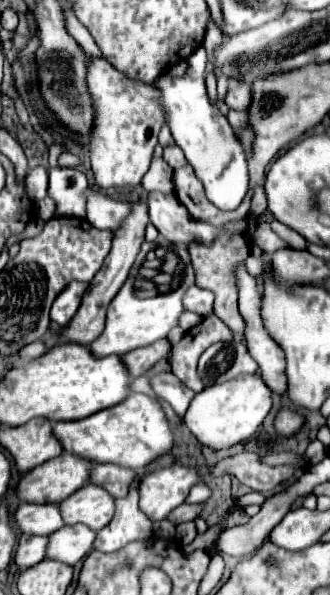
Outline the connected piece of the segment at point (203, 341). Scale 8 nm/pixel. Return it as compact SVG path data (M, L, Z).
M212 313L204 317L200 325L194 329L186 331L184 337L172 347L172 357L170 357L170 367L172 373L194 393L200 393L204 389L204 381L198 377L196 367L198 367L198 357L218 341L230 341L232 331Z

